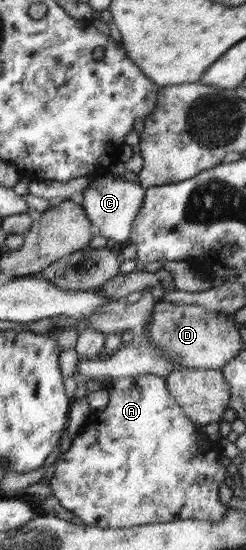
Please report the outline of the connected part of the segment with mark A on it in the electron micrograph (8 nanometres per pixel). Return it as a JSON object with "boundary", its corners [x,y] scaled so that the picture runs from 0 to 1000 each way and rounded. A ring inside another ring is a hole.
{"boundary":[[[577,680],[549,687],[447,691],[431,702],[443,713],[443,729],[431,742],[419,747],[398,747],[398,753],[390,753],[390,760],[398,760],[390,775],[341,775],[313,795],[289,800],[293,807],[285,815],[236,833],[211,871],[199,873],[211,900],[240,909],[244,916],[268,924],[268,927],[280,927],[293,935],[329,942],[341,955],[419,962],[484,962],[764,944],[886,949],[886,945],[902,945],[923,935],[919,920],[886,909],[886,884],[894,884],[894,876],[911,876],[911,869],[919,869],[919,847],[911,849],[911,858],[894,858],[894,869],[878,869],[886,880],[837,880],[837,873],[805,869],[805,862],[772,855],[772,851],[780,851],[780,847],[772,847],[772,836],[821,825],[821,822],[805,818],[805,804],[813,804],[805,778],[797,778],[797,771],[789,771],[776,758],[760,756],[756,745],[724,733],[711,722],[695,718],[691,707],[675,705],[679,695],[667,695],[667,689],[671,687],[650,687],[650,684],[630,684],[626,680]]]}

